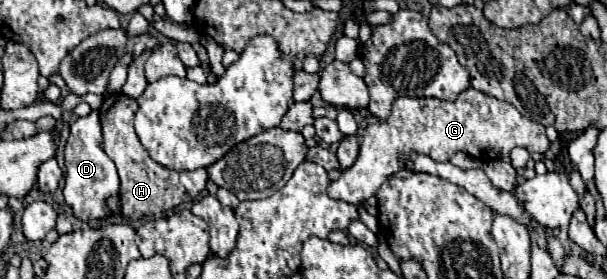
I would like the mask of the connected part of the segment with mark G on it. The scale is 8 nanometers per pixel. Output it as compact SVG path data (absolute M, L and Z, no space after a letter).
M474 87L462 91L452 103L440 99L400 97L392 105L390 119L366 127L356 163L342 171L340 179L330 183L328 195L346 203L364 203L386 179L390 179L390 175L404 169L404 151L420 151L436 161L450 161L456 151L464 151L480 161L494 157L510 161L510 151L514 147L526 147L530 153L544 153L550 147L550 141L544 133L544 125L526 119L506 101L476 91Z

